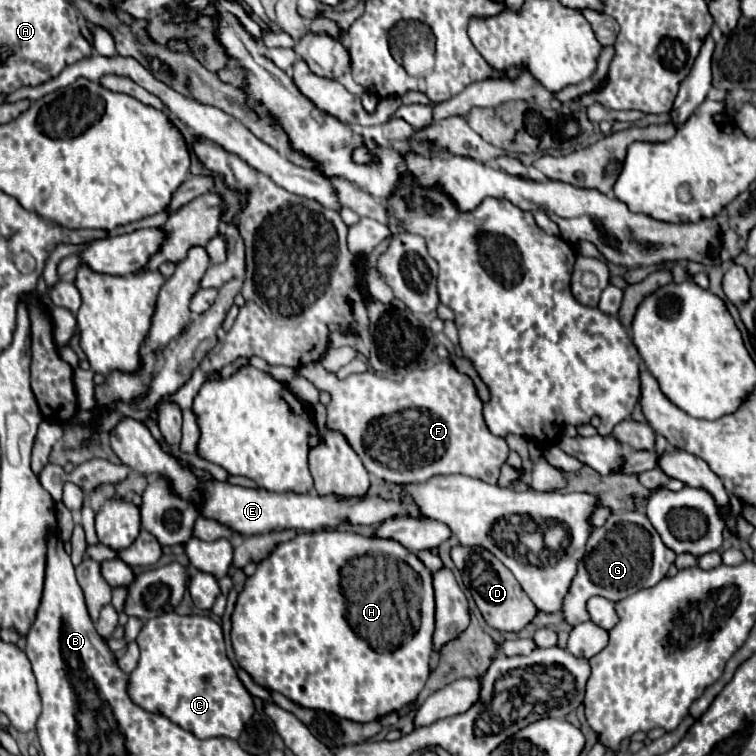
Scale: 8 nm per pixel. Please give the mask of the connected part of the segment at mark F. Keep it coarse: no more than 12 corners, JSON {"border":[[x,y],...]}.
{"border":[[448,361],[300,375],[386,483],[486,481],[510,453]]}

